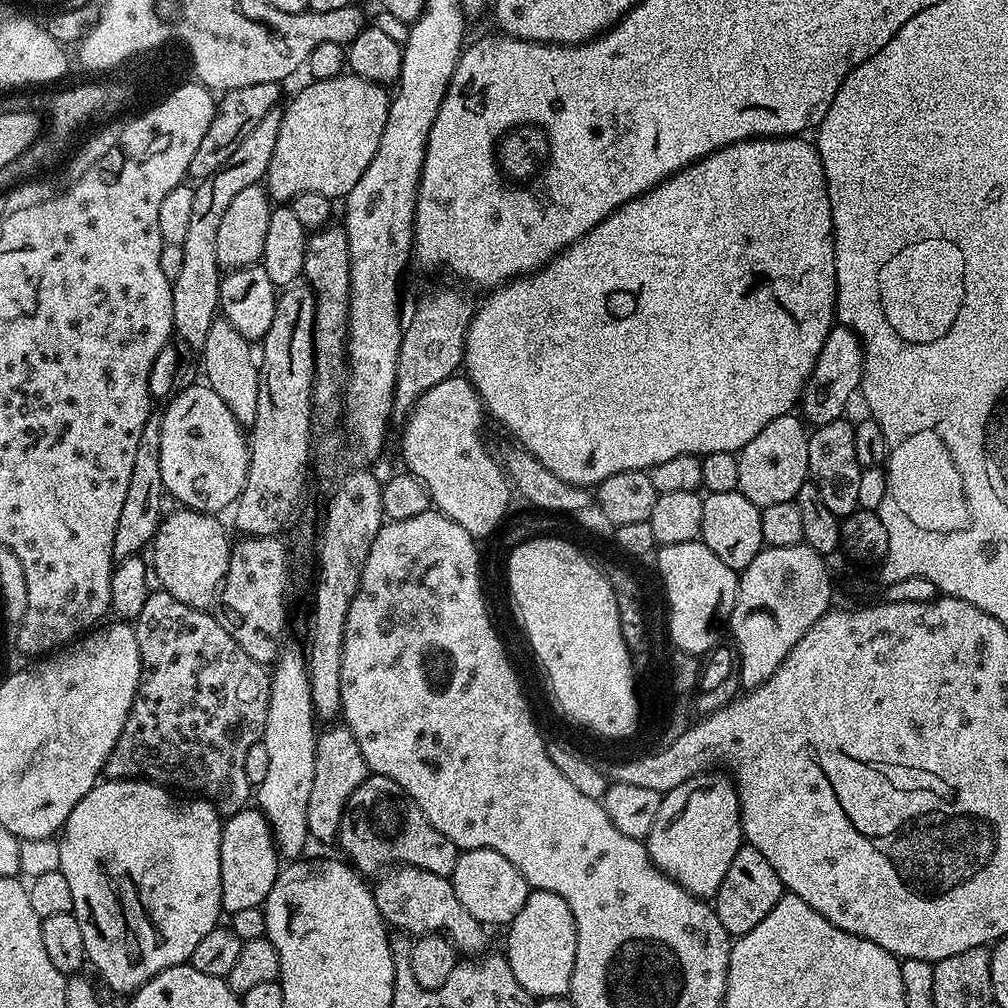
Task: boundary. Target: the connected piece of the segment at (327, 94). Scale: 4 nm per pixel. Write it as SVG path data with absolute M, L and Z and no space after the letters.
M341 74L334 78L308 82L308 85L284 108L284 117L278 126L278 142L274 145L274 152L270 158L270 166L266 177L266 191L269 197L276 202L291 202L298 194L322 194L329 198L347 197L348 192L354 190L354 182L358 182L358 178L362 178L362 174L366 171L366 166L370 166L370 158L374 158L374 150L378 150L378 142L382 138L382 126L386 126L389 99L390 92L385 85L375 84L361 76Z

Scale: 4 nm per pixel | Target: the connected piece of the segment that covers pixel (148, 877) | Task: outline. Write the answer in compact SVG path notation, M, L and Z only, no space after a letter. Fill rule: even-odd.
M101 779L70 810L70 818L66 818L64 827L58 836L61 850L59 872L66 878L70 890L74 894L72 911L78 918L78 926L82 926L82 938L86 942L86 960L89 965L100 971L100 976L116 992L131 994L137 992L150 978L162 974L162 970L173 968L179 964L187 964L192 959L198 942L210 934L221 923L222 909L222 866L220 865L220 843L222 842L222 816L217 805L203 798L181 798L173 794L163 784L153 784L151 780L110 780Z

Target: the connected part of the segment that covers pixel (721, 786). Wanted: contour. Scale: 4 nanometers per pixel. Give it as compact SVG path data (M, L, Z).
M709 770L663 793L658 818L650 826L646 843L652 863L675 884L681 884L692 896L715 897L734 854L745 843L735 783L723 771Z

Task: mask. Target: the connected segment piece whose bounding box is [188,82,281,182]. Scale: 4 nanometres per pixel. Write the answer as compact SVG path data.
M258 82L258 86L242 86L219 97L216 113L210 122L210 130L206 130L198 150L194 150L194 158L190 158L188 176L194 178L193 181L203 180L223 166L226 158L234 154L238 142L246 138L246 134L250 134L250 130L254 130L254 126L258 126L258 122L262 122L262 118L266 118L266 114L270 114L270 110L281 103L280 88L279 83Z

